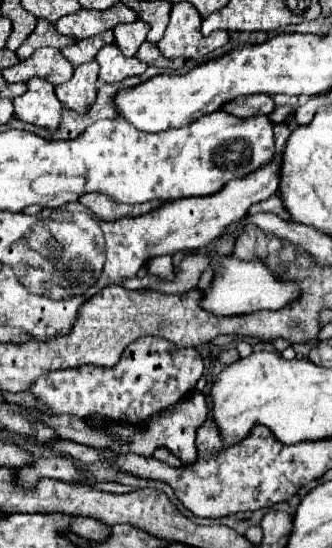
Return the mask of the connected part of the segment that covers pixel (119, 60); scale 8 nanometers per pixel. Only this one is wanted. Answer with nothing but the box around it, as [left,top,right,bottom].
[97,44,147,84]

